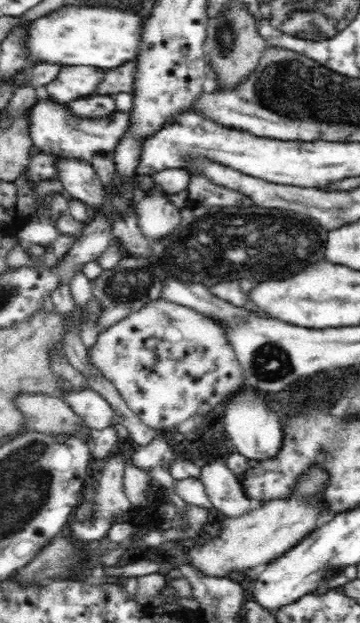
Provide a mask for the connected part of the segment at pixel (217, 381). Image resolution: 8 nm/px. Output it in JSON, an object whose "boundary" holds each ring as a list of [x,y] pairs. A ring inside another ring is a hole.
{"boundary":[[[163,298],[147,301],[137,312],[102,330],[96,341],[87,348],[86,360],[121,393],[129,408],[145,425],[162,432],[174,429],[191,418],[213,410],[230,394],[245,387],[239,363],[231,345],[224,338],[224,330],[214,320],[207,319],[192,308],[169,302]]]}

